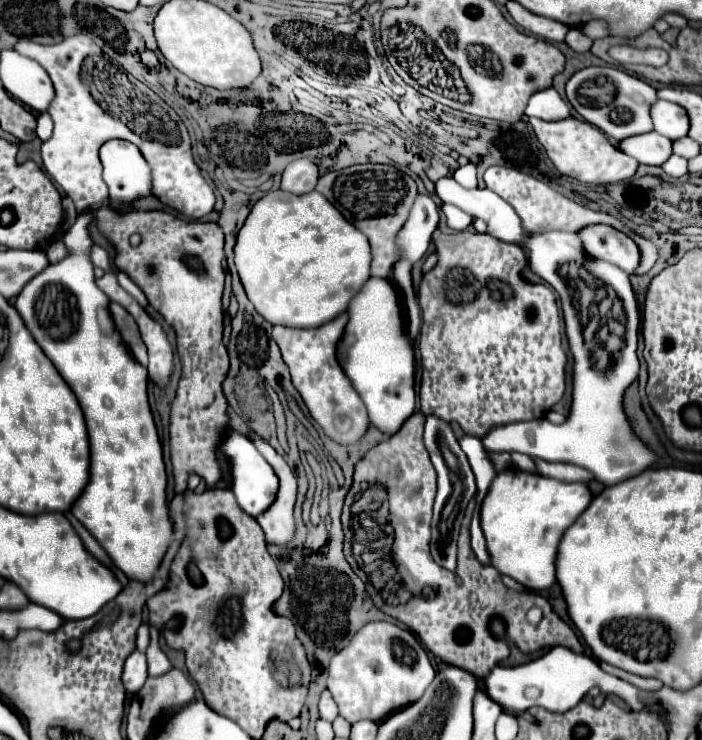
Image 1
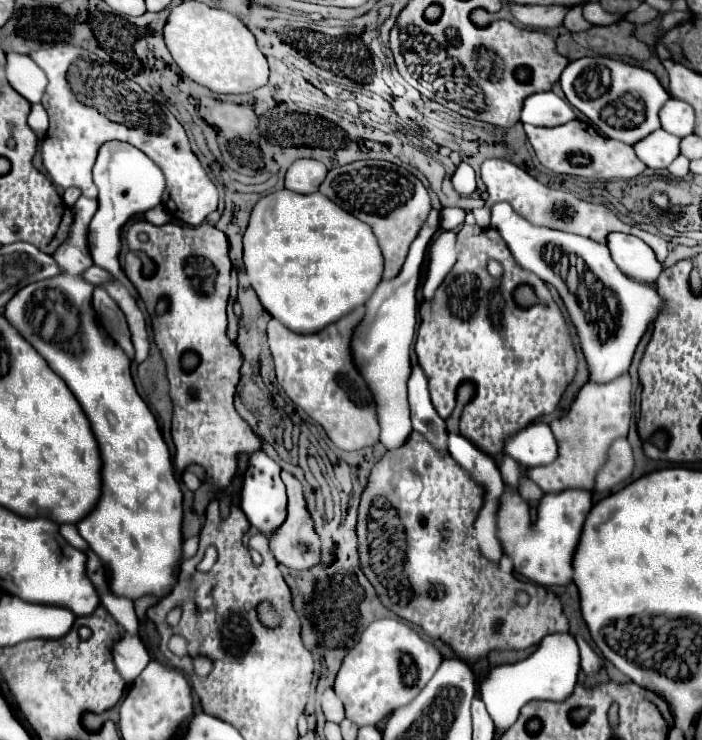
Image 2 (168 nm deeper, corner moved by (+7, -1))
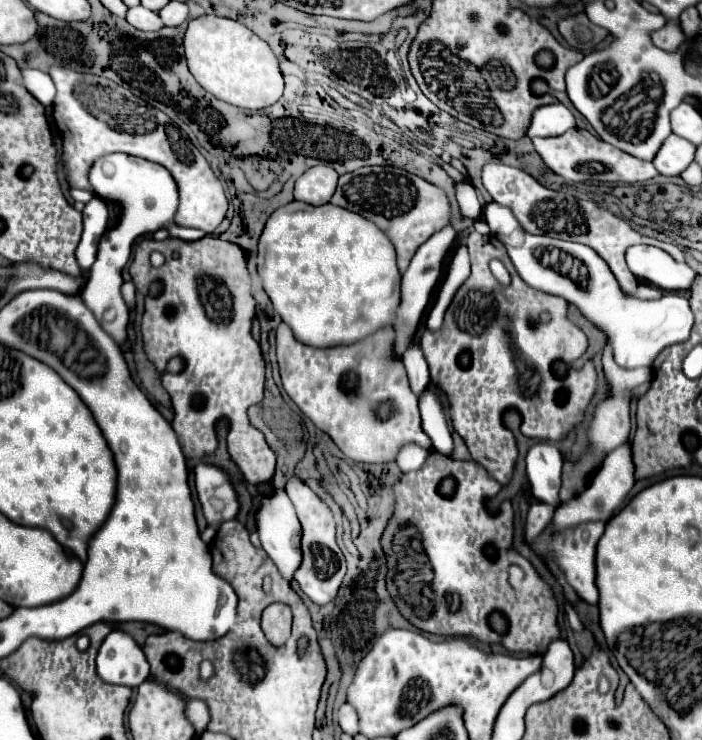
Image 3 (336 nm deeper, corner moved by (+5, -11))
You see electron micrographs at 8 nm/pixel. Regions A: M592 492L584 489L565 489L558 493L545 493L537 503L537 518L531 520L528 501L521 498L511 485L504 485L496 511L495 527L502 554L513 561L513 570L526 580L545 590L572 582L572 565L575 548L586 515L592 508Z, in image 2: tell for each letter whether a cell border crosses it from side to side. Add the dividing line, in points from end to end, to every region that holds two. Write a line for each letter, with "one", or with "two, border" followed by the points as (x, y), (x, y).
A: one

